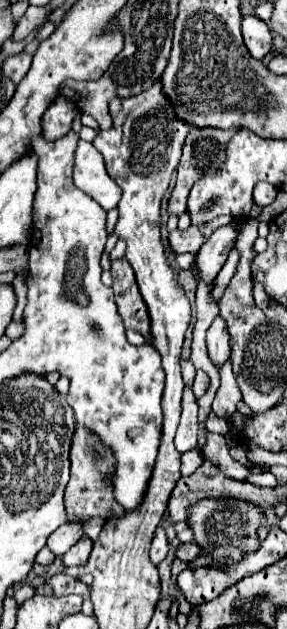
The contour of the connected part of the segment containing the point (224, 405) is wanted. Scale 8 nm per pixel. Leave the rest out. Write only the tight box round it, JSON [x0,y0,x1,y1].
[212,361,242,419]

